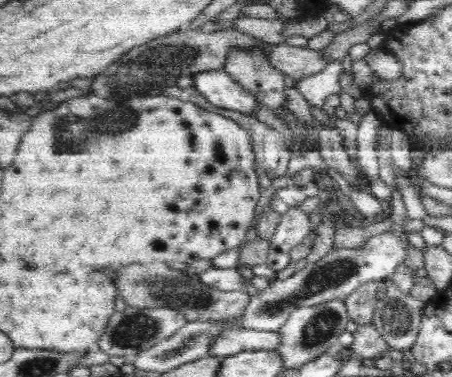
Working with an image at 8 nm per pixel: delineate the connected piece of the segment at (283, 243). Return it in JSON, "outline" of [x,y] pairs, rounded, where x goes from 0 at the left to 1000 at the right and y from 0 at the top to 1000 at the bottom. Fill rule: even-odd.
{"outline":[[[642,549],[633,568],[622,573],[619,592],[606,615],[602,653],[591,679],[591,703],[604,719],[624,719],[644,700],[642,668],[668,645],[673,631],[692,621],[701,602],[701,584],[679,573],[659,549]]]}

